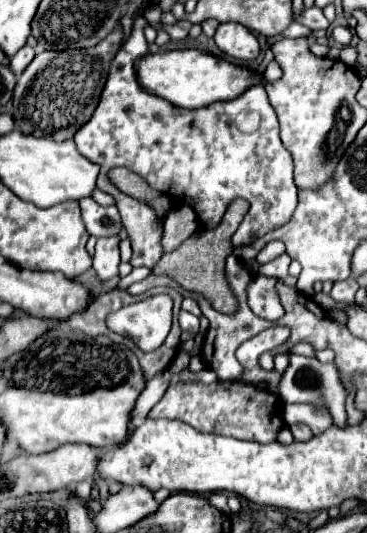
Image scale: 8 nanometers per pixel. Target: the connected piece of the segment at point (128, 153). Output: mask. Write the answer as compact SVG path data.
M139 16L133 24L131 38L117 52L117 56L111 62L109 78L105 82L105 90L101 92L101 102L97 104L97 112L93 112L91 122L81 126L81 130L77 130L77 134L75 134L77 150L85 158L89 158L91 162L97 162L101 166L101 174L97 176L97 188L115 198L115 206L119 208L123 228L127 230L131 248L133 248L131 266L153 268L159 262L159 258L163 254L163 246L161 246L163 218L159 218L157 212L149 204L119 192L111 182L107 182L107 172L117 166L125 166L131 172L139 174L153 190L169 196L173 202L191 206L197 214L201 228L205 228L205 230L219 226L221 216L225 214L227 206L235 198L245 198L251 206L249 206L249 212L245 214L243 222L239 224L237 232L233 234L233 246L247 246L255 238L263 236L265 232L275 230L275 228L283 226L285 222L289 222L289 218L293 216L295 206L297 206L297 186L293 182L293 156L289 154L289 150L285 150L285 146L279 138L279 122L267 100L263 82L253 84L247 92L243 92L235 100L217 102L217 104L211 104L211 106L205 106L199 110L177 108L163 98L155 98L137 84L135 72L133 72L133 62L139 56L145 56L149 52L145 36L143 36L145 26L147 26L147 20L143 16Z

